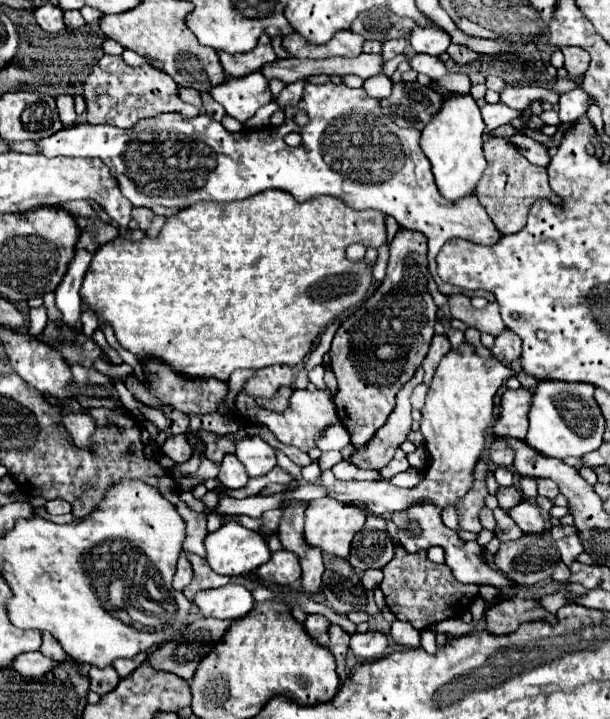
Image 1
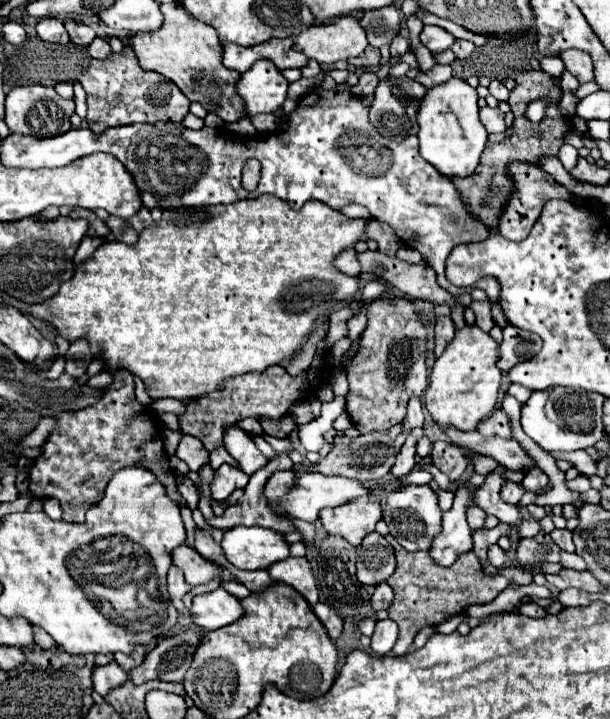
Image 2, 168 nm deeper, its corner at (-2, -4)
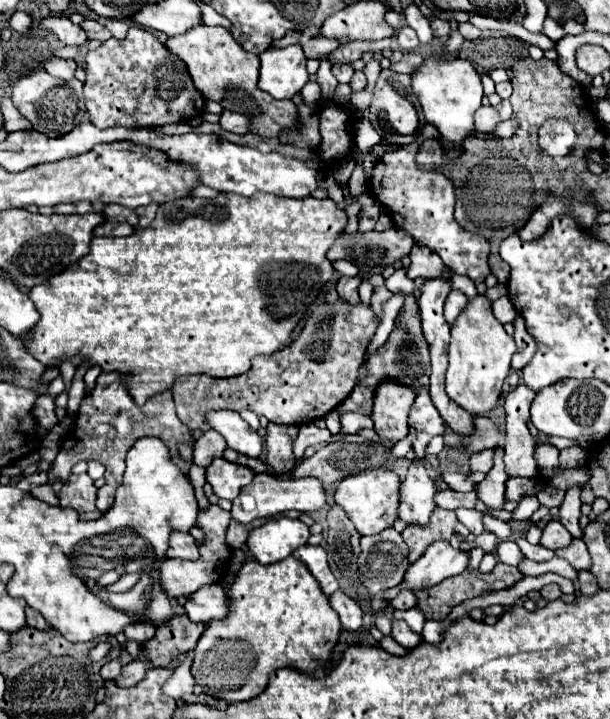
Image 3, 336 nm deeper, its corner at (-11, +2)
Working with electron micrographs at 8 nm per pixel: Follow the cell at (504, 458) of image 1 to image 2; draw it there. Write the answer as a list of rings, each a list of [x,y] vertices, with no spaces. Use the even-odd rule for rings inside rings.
[[[471,455],[471,463],[475,467],[477,473],[481,475],[489,475],[491,471],[497,471],[499,469],[499,463],[491,457],[483,457],[483,455]]]

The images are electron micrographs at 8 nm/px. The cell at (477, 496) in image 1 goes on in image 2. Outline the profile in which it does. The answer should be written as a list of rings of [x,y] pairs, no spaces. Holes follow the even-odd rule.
[[[461,485],[455,491],[453,507],[447,513],[443,513],[443,529],[431,545],[431,557],[435,559],[437,565],[449,567],[455,563],[455,559],[461,553],[471,549],[471,545],[473,545],[471,527],[465,521],[465,511],[471,503],[473,503],[471,489]]]

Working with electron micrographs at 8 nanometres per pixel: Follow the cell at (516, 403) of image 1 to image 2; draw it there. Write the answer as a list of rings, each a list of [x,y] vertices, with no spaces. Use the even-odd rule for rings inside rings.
[[[495,409],[493,415],[485,421],[479,423],[477,431],[487,437],[487,435],[501,435],[501,437],[513,437],[513,431],[511,431],[511,423],[507,419],[507,413],[503,409]]]

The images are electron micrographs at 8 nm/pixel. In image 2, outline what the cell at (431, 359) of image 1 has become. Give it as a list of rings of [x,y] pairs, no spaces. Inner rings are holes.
[[[441,317],[435,323],[435,357],[439,357],[439,353],[451,343],[451,339],[455,337],[455,327],[451,317]]]

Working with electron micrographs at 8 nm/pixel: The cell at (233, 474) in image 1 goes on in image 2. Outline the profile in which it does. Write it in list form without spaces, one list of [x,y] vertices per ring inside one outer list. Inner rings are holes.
[[[221,465],[215,471],[215,481],[211,483],[211,499],[225,501],[231,495],[231,491],[243,489],[247,485],[247,481],[249,481],[249,475],[239,471],[239,467]]]

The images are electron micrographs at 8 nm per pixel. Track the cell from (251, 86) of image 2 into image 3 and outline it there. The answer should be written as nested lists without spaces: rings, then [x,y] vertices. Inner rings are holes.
[[[288,45],[284,49],[270,47],[260,53],[260,81],[258,87],[270,93],[274,99],[294,97],[308,81],[306,57],[300,45]]]

